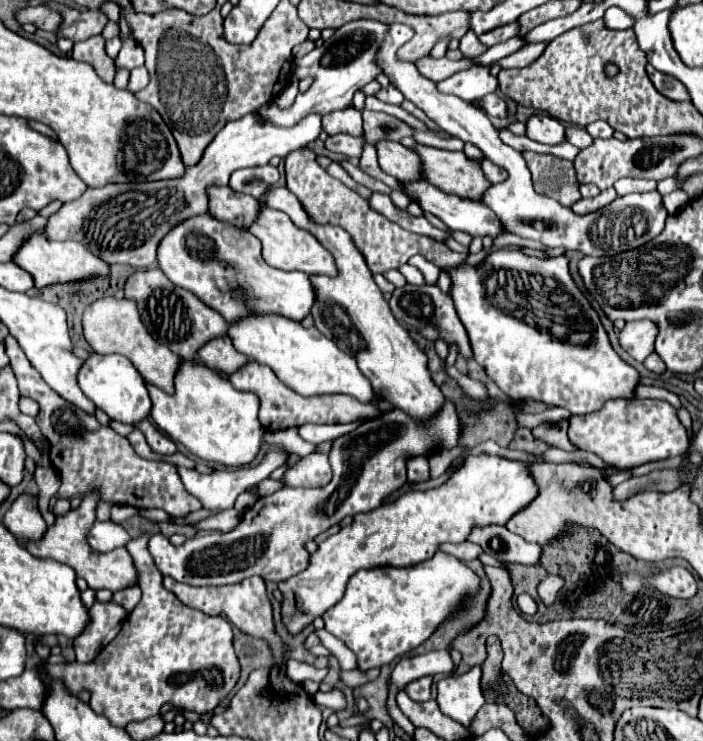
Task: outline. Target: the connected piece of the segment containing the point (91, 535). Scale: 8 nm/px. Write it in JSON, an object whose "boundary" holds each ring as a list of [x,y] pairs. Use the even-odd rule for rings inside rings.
{"boundary":[[[95,521],[87,531],[87,543],[95,551],[111,551],[115,547],[125,547],[131,541],[131,535],[113,521]]]}

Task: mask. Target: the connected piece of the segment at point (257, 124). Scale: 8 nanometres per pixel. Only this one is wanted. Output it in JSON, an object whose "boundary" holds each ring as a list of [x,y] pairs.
{"boundary":[[[249,113],[237,121],[231,121],[223,127],[223,131],[217,133],[217,137],[211,141],[211,145],[205,149],[199,165],[187,167],[185,175],[181,179],[169,179],[169,181],[153,181],[153,183],[109,183],[105,187],[87,187],[87,191],[75,199],[67,201],[61,205],[57,213],[53,213],[47,219],[47,225],[43,227],[43,235],[51,241],[79,241],[83,243],[93,255],[103,259],[105,263],[121,263],[121,265],[131,265],[137,269],[147,269],[157,261],[157,247],[159,241],[179,223],[183,223],[189,217],[209,213],[209,199],[207,199],[207,189],[213,185],[227,185],[229,175],[235,169],[241,167],[259,167],[267,165],[271,157],[285,157],[287,153],[301,149],[309,143],[313,143],[321,129],[321,113],[309,113],[301,121],[297,121],[293,127],[281,127],[271,121],[263,121],[259,113]]]}

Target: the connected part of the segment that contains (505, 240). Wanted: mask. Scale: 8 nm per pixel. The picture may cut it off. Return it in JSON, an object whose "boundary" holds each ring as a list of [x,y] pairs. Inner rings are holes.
{"boundary":[[[505,233],[503,235],[500,235],[497,237],[497,239],[493,240],[493,243],[489,249],[489,253],[497,250],[500,247],[505,247],[509,245],[518,245],[518,246],[525,246],[530,248],[537,248],[537,249],[545,249],[546,247],[544,245],[541,245],[541,243],[537,243],[535,241],[531,241],[528,239],[523,239],[517,235],[513,235],[510,233]]]}

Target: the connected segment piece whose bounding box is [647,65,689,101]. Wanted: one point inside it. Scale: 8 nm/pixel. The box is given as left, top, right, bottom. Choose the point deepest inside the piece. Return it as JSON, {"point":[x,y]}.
{"point":[667,86]}

